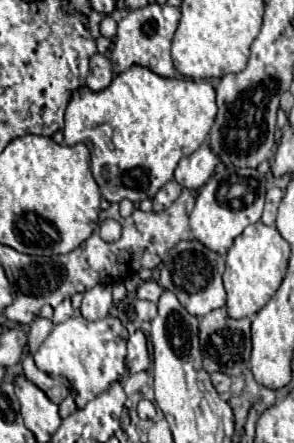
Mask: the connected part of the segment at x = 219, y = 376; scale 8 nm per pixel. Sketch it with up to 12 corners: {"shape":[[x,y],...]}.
{"shape":[[211,373],[213,387],[219,395],[231,387],[231,377],[225,373]]}

